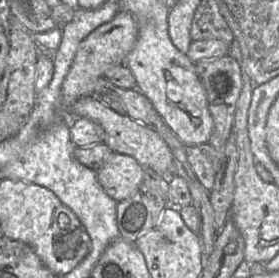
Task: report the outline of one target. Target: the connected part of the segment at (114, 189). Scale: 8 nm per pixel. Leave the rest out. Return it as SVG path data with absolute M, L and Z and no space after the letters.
M111 152L101 167L96 170L104 191L116 202L135 194L143 182L143 167L133 157Z

